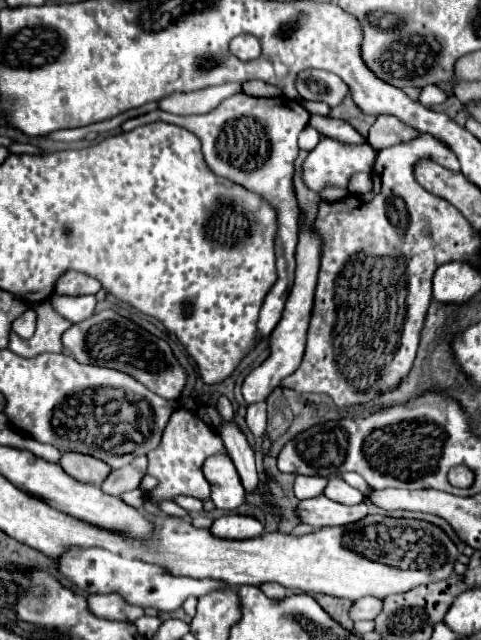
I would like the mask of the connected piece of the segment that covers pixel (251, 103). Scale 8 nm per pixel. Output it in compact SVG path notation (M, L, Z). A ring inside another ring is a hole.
M245 93L231 95L223 99L213 111L203 115L171 115L161 109L155 109L151 113L139 115L135 119L129 119L121 125L123 131L131 131L139 125L147 125L153 121L167 121L173 125L181 125L189 131L193 131L203 145L203 155L209 165L209 169L223 179L229 179L247 191L253 191L261 195L275 211L277 211L277 235L275 235L275 255L277 255L277 283L267 293L263 307L259 311L257 321L257 341L263 341L271 335L275 325L281 319L285 299L289 295L289 289L293 285L295 275L295 245L297 245L297 233L299 233L299 205L297 195L293 187L293 175L295 175L295 159L299 153L297 137L309 123L309 113L297 103L287 97L275 97L275 99L255 99Z

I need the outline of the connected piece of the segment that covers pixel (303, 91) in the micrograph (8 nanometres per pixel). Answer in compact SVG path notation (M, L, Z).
M303 71L295 79L295 89L303 99L323 101L327 105L339 105L349 93L337 75L327 71Z

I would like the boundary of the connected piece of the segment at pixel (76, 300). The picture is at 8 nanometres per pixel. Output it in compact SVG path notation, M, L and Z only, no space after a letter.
M54 294L50 298L54 309L71 323L79 323L95 311L97 299L94 295L71 297Z

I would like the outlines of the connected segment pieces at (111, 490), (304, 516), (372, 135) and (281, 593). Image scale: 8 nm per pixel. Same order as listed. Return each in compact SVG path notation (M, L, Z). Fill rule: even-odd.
M127 465L127 467L121 467L121 469L115 469L109 473L109 477L105 479L105 483L101 485L101 489L109 495L121 495L125 491L131 491L131 489L137 489L143 481L145 473L139 471L137 467L133 465Z
M319 495L313 499L299 501L297 515L301 523L307 523L311 527L333 527L333 521L335 521L335 527L339 527L339 525L349 525L363 519L367 515L367 505L359 503L349 507L349 505L333 503L325 495Z
M381 115L381 117L377 117L375 123L381 123L381 125L371 125L369 135L367 135L367 143L375 151L381 151L381 149L391 147L391 145L397 145L397 143L413 141L415 137L421 135L415 129L409 129L407 125L393 123L393 117L391 115Z
M274 582L264 583L261 586L261 590L265 593L265 595L267 595L267 597L274 600L284 599L289 594L287 588Z

